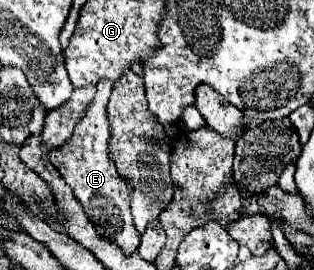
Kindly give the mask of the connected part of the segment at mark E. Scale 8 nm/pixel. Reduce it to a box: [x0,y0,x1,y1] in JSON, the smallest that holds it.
[50,96,140,254]

